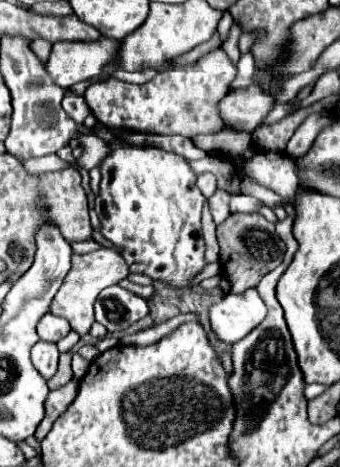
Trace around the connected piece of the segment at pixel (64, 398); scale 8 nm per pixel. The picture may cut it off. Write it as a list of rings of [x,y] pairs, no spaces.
[[[74,381],[66,383],[64,387],[56,389],[56,391],[50,391],[48,399],[46,399],[46,417],[42,419],[42,423],[38,425],[36,433],[34,433],[34,439],[36,441],[42,441],[48,431],[52,429],[52,423],[68,409],[68,405],[76,399],[76,393],[78,393],[78,385]]]

